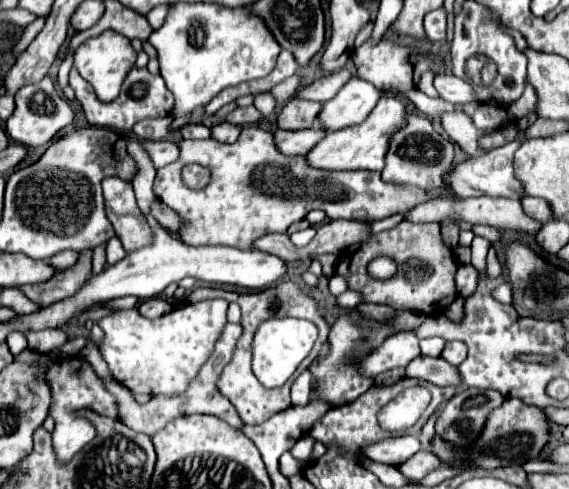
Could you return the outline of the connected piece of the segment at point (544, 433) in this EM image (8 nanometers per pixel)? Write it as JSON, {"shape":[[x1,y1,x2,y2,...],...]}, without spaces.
{"shape":[[505,399,505,403,491,413,483,435,469,451,451,449,447,443,439,441,439,437,435,437,433,441,433,451,443,461,449,461,449,459,463,461,463,463,469,461,471,465,477,465,483,469,499,469,499,467,523,465,531,459,537,459,545,449,545,445,549,443,549,437,551,437,551,425,547,421,547,415,539,407,525,405,519,399]]}

